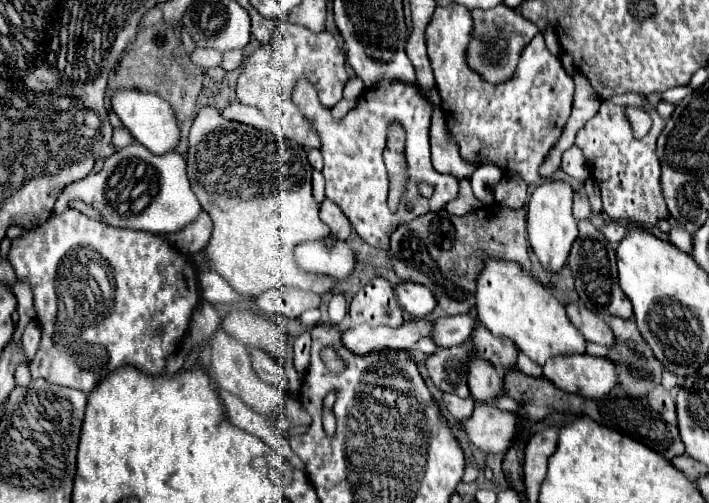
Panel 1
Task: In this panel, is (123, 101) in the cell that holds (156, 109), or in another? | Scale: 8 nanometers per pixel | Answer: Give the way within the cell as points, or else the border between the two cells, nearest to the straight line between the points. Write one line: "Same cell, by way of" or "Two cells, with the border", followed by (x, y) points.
Same cell, by way of (139, 103)

